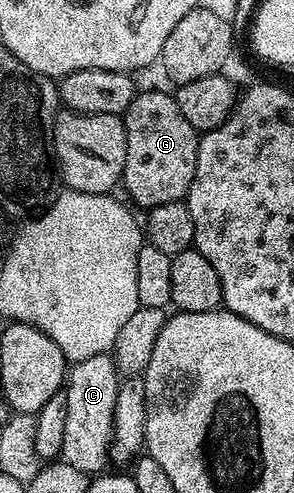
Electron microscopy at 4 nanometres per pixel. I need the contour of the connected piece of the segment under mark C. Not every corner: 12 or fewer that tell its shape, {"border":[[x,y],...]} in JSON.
{"border":[[105,353],[64,385],[60,457],[107,468],[120,374]]}

